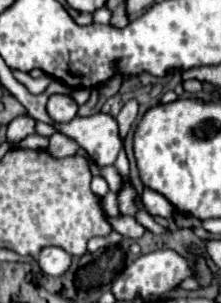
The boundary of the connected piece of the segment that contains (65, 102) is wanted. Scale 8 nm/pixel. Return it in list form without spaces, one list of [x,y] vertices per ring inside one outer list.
[[[52,95],[46,103],[46,113],[58,123],[72,121],[76,117],[76,111],[78,105],[70,95]]]

